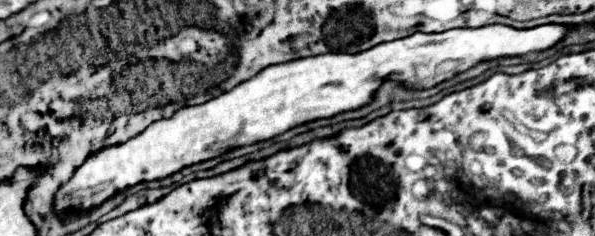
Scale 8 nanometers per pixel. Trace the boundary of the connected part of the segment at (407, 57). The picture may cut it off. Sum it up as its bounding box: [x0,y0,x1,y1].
[54,24,570,216]

